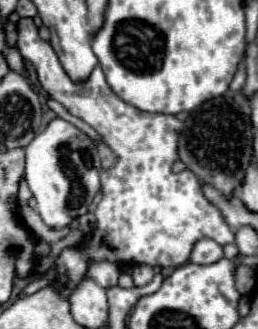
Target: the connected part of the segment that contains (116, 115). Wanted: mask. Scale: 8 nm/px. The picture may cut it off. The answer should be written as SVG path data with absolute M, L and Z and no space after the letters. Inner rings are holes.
M32 19L18 21L18 51L36 69L44 91L72 115L86 121L118 159L114 167L100 173L102 201L94 209L98 225L84 237L86 243L66 247L58 255L54 263L58 277L52 279L52 289L60 289L62 297L68 299L72 289L88 277L86 273L92 263L108 261L114 265L180 267L188 263L196 241L202 237L214 239L220 245L234 243L234 233L220 209L204 197L198 177L192 171L172 171L174 161L178 161L178 137L184 129L180 119L174 115L144 113L124 103L110 87L106 91L106 79L100 65L92 71L92 83L74 83L62 69L52 45L38 37Z

